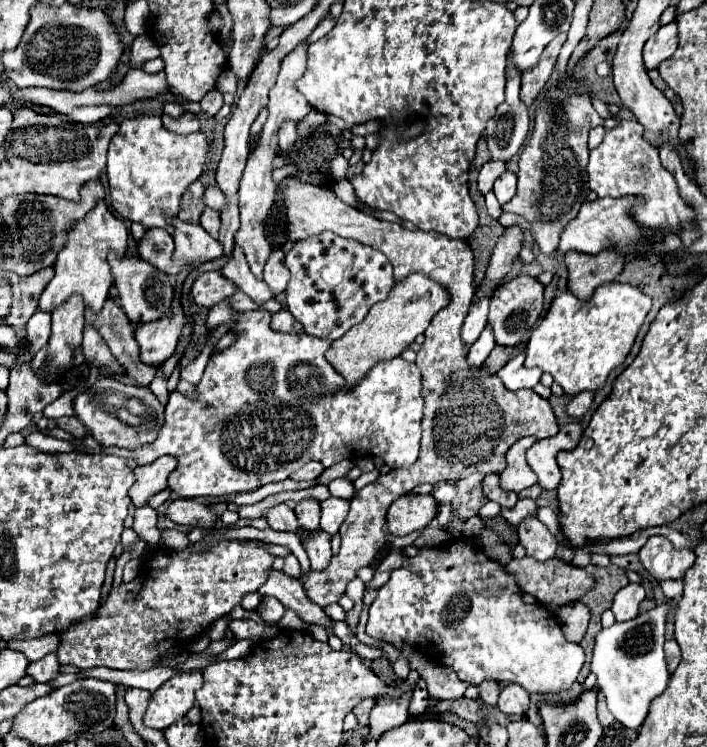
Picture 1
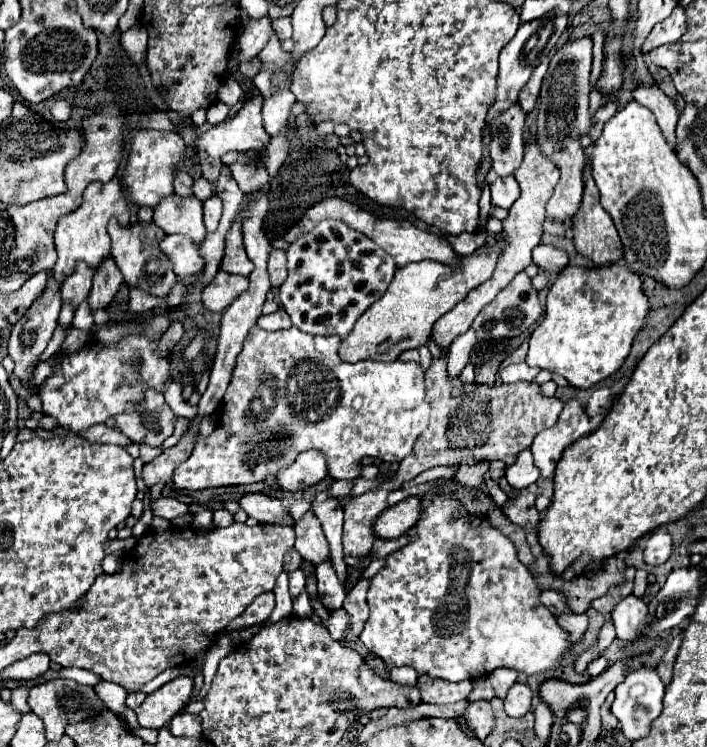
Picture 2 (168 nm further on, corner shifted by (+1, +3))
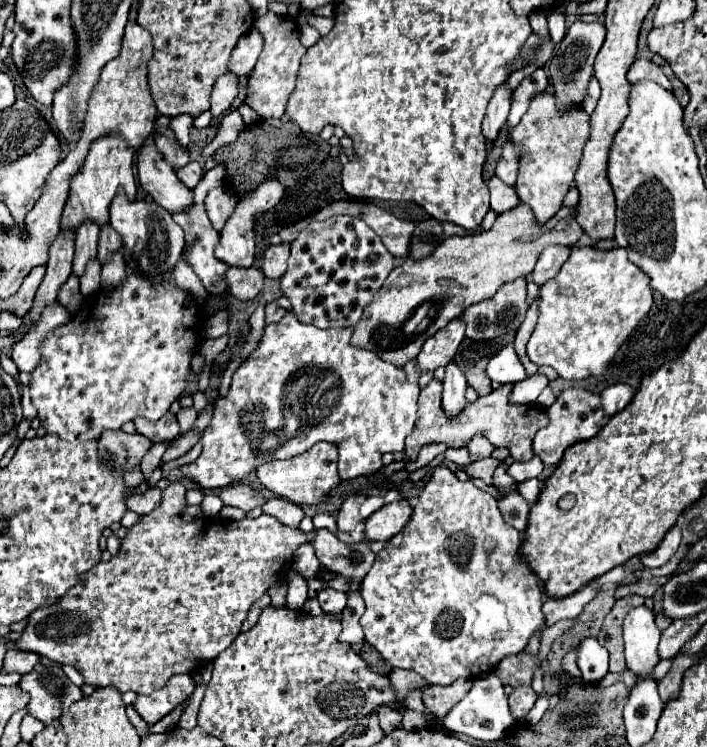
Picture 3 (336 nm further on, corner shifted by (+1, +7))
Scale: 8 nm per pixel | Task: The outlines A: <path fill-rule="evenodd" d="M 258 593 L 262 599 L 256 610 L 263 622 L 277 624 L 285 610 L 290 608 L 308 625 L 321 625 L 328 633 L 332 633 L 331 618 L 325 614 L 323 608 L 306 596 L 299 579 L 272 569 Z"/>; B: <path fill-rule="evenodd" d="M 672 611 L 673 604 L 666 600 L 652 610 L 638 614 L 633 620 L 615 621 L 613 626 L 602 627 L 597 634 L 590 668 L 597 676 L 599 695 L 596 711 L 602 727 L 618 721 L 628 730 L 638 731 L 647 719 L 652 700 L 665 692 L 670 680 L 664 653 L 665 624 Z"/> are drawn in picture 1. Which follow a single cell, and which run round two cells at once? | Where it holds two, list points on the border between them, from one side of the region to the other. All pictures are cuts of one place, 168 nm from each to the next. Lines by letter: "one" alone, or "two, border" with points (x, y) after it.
A: two, border (262, 597), (264, 595), (272, 595), (285, 609)
B: two, border (599, 691), (604, 696), (607, 710), (615, 720)

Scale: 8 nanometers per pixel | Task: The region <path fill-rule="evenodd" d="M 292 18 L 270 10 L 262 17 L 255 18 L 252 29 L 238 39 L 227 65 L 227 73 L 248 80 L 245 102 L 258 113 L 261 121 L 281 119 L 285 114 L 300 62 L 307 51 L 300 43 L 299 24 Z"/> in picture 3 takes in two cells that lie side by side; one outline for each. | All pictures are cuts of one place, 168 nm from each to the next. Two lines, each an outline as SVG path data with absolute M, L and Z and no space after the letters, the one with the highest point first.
M268 11L262 17L255 18L253 27L263 38L263 48L253 72L246 78L246 104L248 104L261 118L281 119L285 114L289 96L295 88L298 68L307 48L300 43L299 24L292 21L292 16L277 15Z
M252 26L248 33L238 39L227 65L227 73L239 79L248 78L258 62L262 48L263 38Z

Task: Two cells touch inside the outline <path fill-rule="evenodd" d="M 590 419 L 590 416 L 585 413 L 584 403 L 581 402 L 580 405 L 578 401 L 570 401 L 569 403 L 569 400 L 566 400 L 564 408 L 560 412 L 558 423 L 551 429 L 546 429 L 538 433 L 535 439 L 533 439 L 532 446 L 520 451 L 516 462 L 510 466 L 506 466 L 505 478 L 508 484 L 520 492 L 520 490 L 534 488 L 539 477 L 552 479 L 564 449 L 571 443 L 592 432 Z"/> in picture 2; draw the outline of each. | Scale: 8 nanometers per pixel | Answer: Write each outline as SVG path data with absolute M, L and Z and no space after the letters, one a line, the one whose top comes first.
M566 400L558 423L536 435L530 449L533 463L540 469L541 477L552 479L564 449L592 432L590 419L585 413L584 403L580 405L578 401L569 403Z
M530 448L520 451L516 462L506 466L505 469L505 478L508 484L518 492L534 488L539 477L541 477L541 472L538 466L533 463L533 455Z

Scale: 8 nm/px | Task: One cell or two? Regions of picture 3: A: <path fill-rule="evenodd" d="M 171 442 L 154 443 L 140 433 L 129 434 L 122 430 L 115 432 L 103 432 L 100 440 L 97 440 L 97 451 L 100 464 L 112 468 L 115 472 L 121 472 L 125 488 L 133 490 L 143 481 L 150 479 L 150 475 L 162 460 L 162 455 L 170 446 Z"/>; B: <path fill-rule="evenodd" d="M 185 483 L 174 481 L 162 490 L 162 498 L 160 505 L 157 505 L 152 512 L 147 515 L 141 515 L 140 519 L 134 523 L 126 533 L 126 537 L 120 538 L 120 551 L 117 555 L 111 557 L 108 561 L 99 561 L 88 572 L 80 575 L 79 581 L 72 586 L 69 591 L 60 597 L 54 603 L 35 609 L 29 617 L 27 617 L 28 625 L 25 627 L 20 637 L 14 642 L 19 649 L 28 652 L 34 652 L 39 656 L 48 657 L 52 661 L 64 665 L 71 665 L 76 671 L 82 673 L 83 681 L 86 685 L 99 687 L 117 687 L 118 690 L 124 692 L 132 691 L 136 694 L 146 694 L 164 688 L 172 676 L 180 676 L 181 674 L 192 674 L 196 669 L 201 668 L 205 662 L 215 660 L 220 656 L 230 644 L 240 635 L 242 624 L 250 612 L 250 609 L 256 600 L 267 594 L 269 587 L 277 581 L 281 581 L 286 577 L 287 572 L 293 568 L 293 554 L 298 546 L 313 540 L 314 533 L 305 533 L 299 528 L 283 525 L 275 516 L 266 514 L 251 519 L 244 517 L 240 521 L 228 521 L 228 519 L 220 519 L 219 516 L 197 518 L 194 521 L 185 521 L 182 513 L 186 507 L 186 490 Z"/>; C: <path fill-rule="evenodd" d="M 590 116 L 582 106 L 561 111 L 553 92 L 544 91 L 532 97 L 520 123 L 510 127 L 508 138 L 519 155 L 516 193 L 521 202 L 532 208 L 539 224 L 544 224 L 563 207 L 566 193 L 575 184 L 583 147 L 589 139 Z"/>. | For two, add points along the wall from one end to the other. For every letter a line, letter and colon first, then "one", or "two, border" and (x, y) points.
A: two, border (153, 444), (140, 462), (140, 469), (145, 479)
B: one
C: one

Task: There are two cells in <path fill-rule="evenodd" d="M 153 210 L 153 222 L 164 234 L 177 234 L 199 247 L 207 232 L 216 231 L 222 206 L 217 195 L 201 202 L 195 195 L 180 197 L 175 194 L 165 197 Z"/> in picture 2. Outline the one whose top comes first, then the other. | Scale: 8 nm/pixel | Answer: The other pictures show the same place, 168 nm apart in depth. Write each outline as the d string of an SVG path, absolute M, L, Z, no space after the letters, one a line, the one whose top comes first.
M195 195L165 197L153 210L153 222L164 234L185 237L198 247L205 241L207 229L203 221L203 202Z
M214 195L206 201L203 201L203 221L207 232L216 231L217 225L221 219L221 199Z

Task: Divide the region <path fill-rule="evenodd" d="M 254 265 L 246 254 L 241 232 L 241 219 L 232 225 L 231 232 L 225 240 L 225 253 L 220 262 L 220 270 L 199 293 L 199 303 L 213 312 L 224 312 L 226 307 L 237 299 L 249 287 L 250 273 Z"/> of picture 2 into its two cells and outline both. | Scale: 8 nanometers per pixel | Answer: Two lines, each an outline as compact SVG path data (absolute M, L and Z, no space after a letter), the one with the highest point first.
M237 219L232 225L231 232L225 240L225 253L223 261L220 262L220 270L233 275L250 276L254 265L246 254L241 232L241 219Z
M218 270L212 282L209 282L199 293L202 297L199 303L210 311L224 312L247 287L249 287L248 277Z

